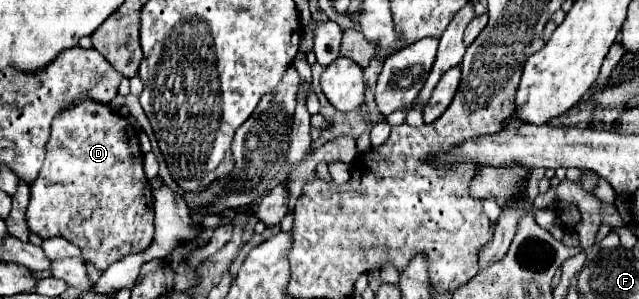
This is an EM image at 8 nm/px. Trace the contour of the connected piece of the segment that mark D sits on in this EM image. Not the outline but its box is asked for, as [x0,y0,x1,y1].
[26,100,152,272]

